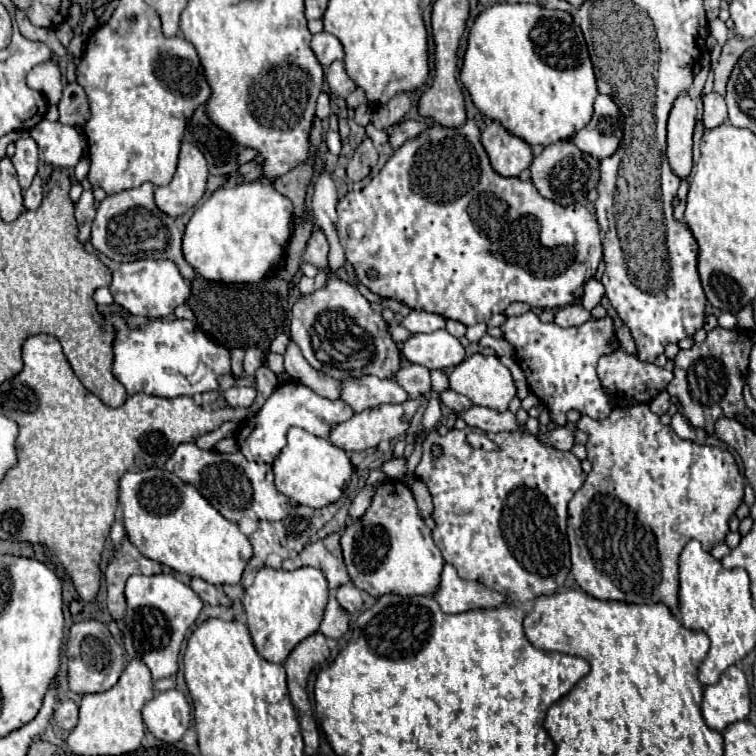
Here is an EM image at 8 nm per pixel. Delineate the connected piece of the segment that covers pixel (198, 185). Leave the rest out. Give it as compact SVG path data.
M183 142L177 172L167 186L155 188L155 204L173 218L185 214L201 200L207 176L207 160L201 150L189 142Z

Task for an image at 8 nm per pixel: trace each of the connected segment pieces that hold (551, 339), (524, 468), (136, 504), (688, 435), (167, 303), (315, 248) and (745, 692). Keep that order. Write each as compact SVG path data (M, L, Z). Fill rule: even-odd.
M535 312L523 316L507 318L501 326L505 340L515 348L519 366L523 368L531 392L549 408L551 420L557 426L567 424L567 410L579 410L591 418L601 420L613 410L613 400L603 392L603 386L597 376L597 360L601 354L615 350L613 344L613 320L587 320L581 326L559 328L557 324L545 324L537 318Z
M469 426L463 430L453 428L447 436L439 436L437 430L427 432L423 456L415 470L415 476L427 484L433 496L433 518L437 522L433 540L441 548L443 560L453 564L459 576L479 580L515 602L529 602L535 596L557 592L571 568L567 504L585 482L581 462L571 452L547 448L535 436L521 432L489 432L487 436L497 444L497 450L475 450L465 442L467 432L471 432ZM429 440L439 440L443 446L443 454L437 460L429 458Z
M151 468L143 472L125 472L119 478L119 506L123 510L123 528L127 532L129 542L149 560L155 560L163 566L169 566L181 574L203 578L209 584L223 586L223 584L237 584L241 580L241 574L253 556L251 542L247 536L239 530L235 522L225 520L195 488L189 484L183 484L177 476L171 476L167 470Z
M677 412L671 420L671 428L677 432L677 436L685 438L685 440L695 440L695 428L681 416L681 412Z
M135 260L117 264L117 268L113 268L109 290L119 306L129 310L133 316L147 318L167 318L179 304L185 304L189 296L189 284L171 260Z
M315 230L307 242L307 248L305 248L305 254L303 254L303 260L317 266L319 270L327 266L327 252L329 252L329 244L327 244L327 238L321 230Z
M729 666L717 684L703 688L701 712L709 728L723 730L735 720L745 720L751 710L749 684L741 668Z

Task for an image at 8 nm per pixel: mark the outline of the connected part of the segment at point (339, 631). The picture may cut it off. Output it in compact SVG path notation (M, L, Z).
M329 592L329 602L325 606L325 614L321 620L319 630L329 636L339 640L347 630L349 630L349 614L339 606L339 602L335 600L335 592Z

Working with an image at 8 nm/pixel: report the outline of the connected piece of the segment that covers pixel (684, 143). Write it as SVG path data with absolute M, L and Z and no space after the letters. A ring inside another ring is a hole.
M681 94L669 114L667 123L667 149L671 170L679 178L687 178L693 168L693 130L695 130L695 102Z

